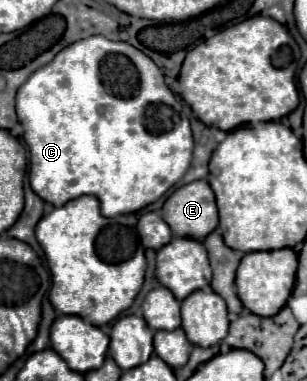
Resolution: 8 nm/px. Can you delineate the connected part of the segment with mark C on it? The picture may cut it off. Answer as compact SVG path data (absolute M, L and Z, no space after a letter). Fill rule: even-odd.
M92 35L88 39L76 41L74 45L68 45L66 49L62 49L62 53L58 53L58 57L54 57L54 61L50 61L50 65L44 65L42 69L34 71L28 77L28 81L22 85L22 89L18 89L16 113L18 113L18 121L24 127L22 138L30 149L30 175L28 175L30 185L32 185L34 193L38 193L44 201L48 201L56 207L62 207L64 203L68 203L80 195L94 195L102 205L104 217L116 217L122 213L136 213L140 209L144 209L146 205L158 201L168 189L172 189L184 177L184 173L188 171L190 161L192 161L194 139L192 139L190 123L188 123L188 119L184 119L176 111L176 97L168 89L168 85L164 83L162 69L148 55L144 55L140 49L136 49L128 43L122 43L122 41L110 41L102 35Z

